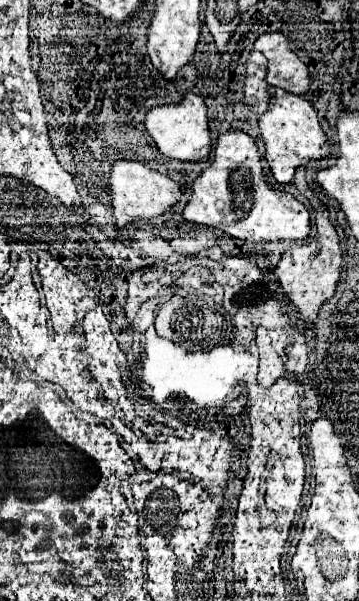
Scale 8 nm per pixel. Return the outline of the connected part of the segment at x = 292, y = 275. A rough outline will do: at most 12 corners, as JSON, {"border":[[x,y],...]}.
{"border":[[327,212],[289,248],[277,280],[307,324],[335,294],[343,252]]}

